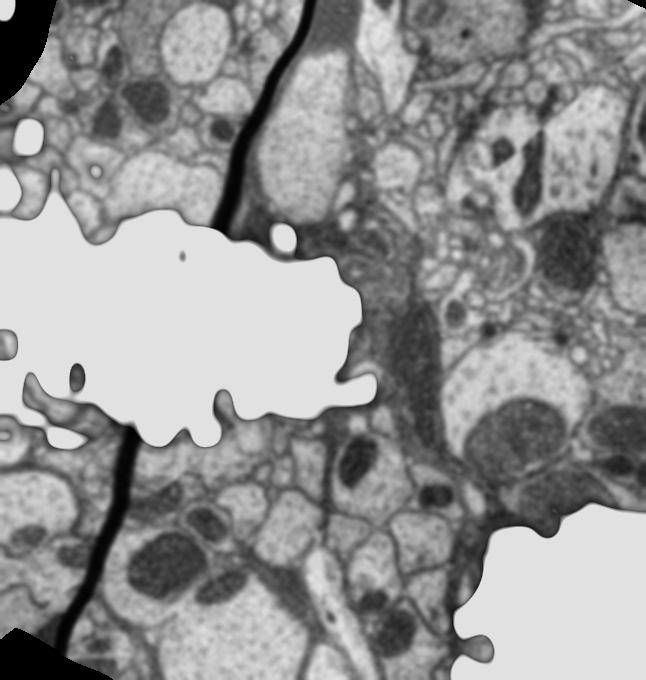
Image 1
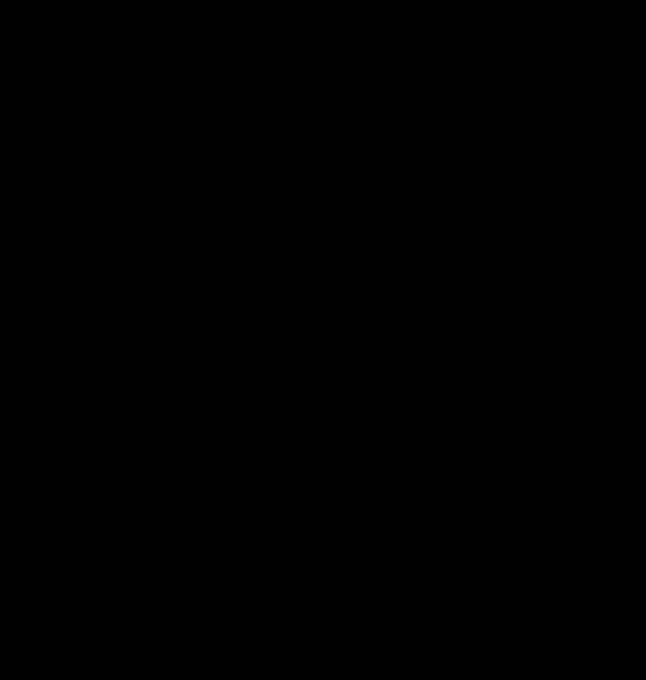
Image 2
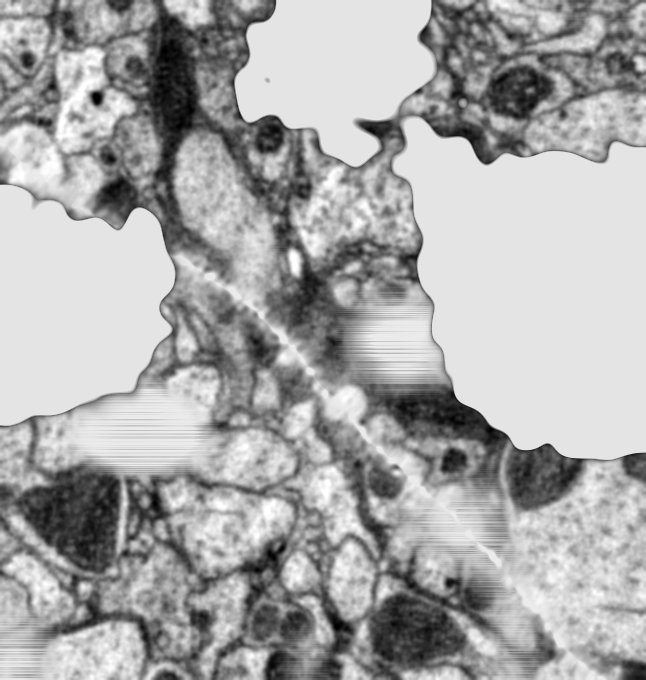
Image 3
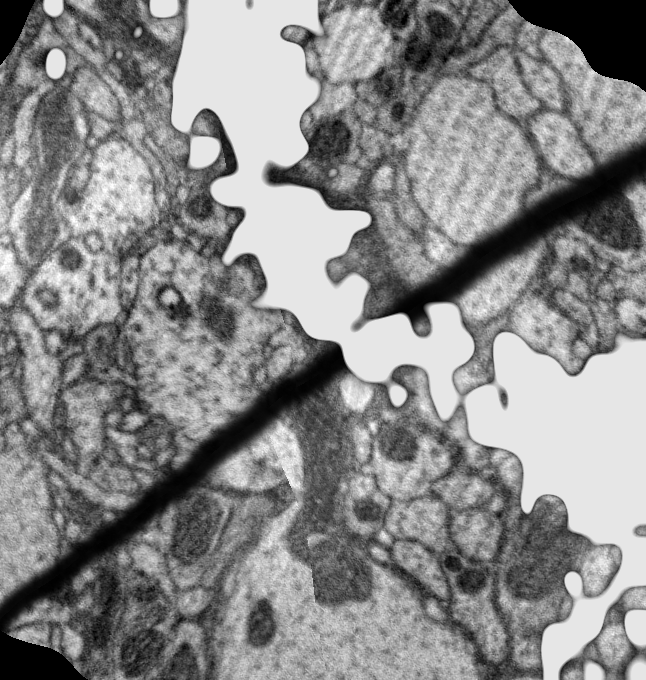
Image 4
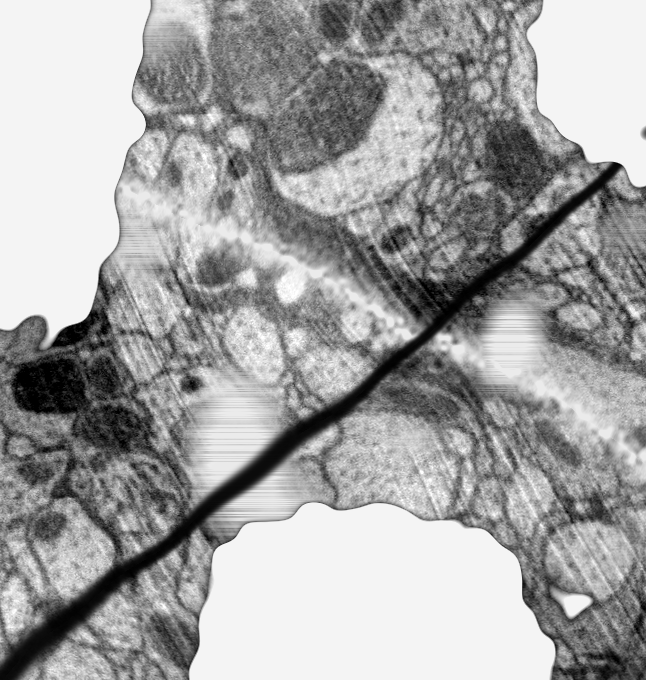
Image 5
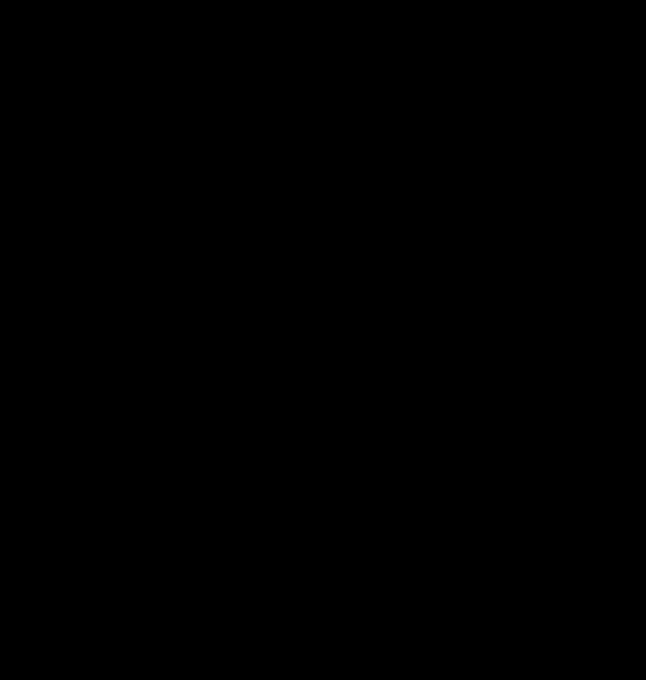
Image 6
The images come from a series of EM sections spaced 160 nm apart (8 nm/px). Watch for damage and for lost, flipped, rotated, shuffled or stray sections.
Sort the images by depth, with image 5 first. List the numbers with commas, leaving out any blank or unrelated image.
5, 1, 3, 4

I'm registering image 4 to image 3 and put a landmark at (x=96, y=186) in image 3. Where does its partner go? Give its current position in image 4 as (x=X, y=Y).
(x=312, y=119)

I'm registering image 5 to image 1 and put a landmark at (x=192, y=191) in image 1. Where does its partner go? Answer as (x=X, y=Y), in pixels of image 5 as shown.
(x=404, y=494)

